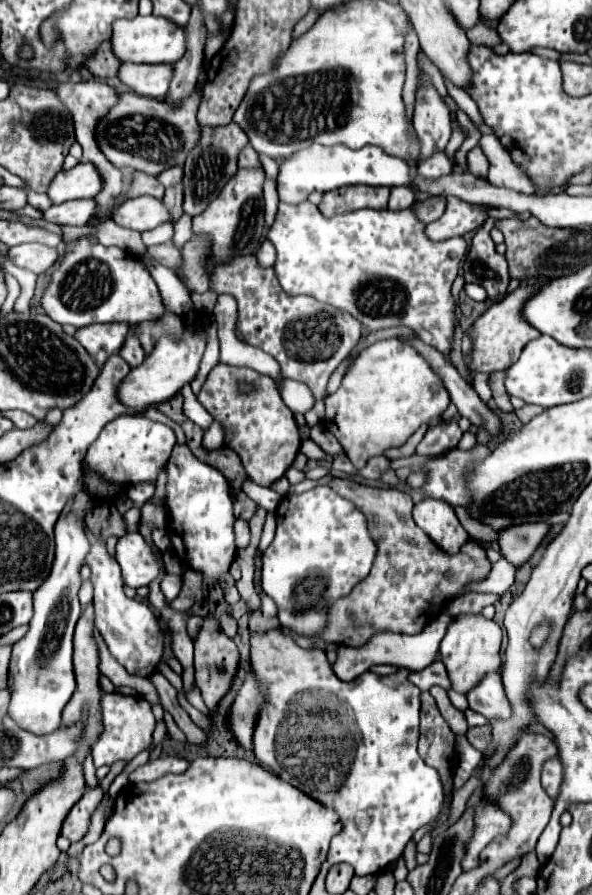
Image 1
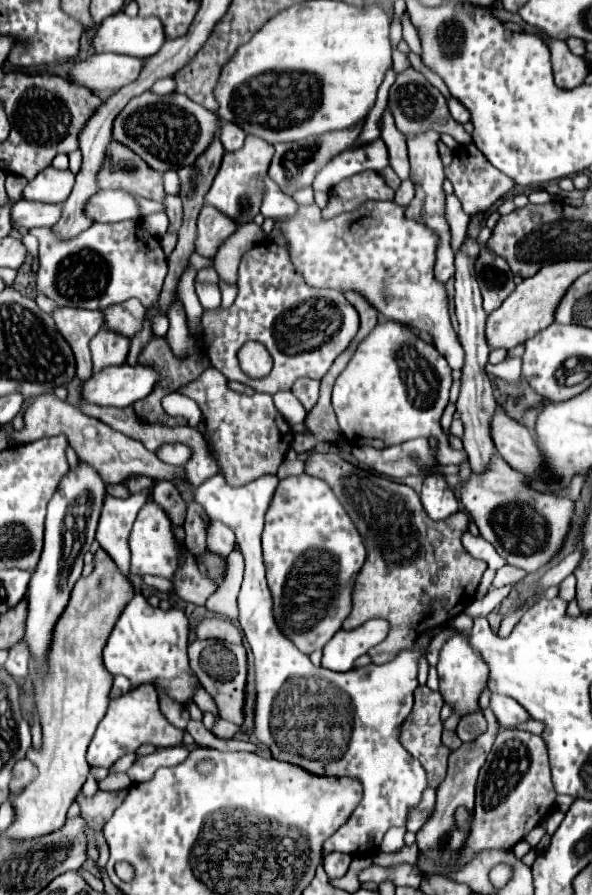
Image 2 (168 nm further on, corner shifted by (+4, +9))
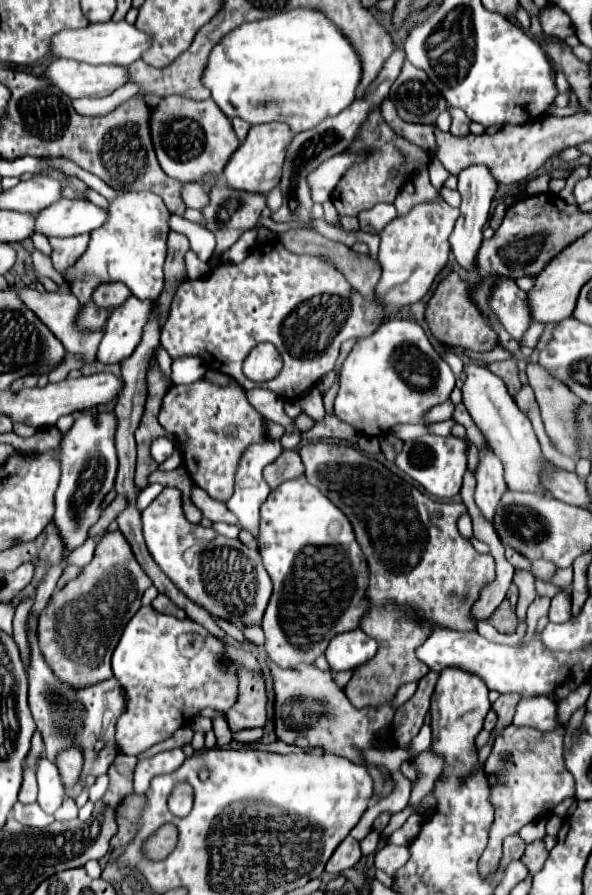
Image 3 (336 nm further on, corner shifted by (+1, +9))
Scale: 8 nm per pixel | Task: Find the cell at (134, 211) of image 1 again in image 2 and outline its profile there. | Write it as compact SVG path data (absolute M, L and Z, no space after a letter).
M99 190L85 202L85 216L93 222L113 224L139 218L141 212L133 194L125 194L123 190Z

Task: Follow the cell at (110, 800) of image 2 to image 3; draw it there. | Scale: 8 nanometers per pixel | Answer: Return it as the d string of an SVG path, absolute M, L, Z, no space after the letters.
M128 794L122 802L120 802L120 806L116 808L116 824L118 824L118 834L116 836L112 836L112 840L110 840L110 846L114 848L114 846L124 846L126 842L130 842L130 838L132 838L132 834L134 832L130 832L130 824L134 824L136 822L136 816L140 814L140 808L144 806L144 796L140 796L140 794Z

